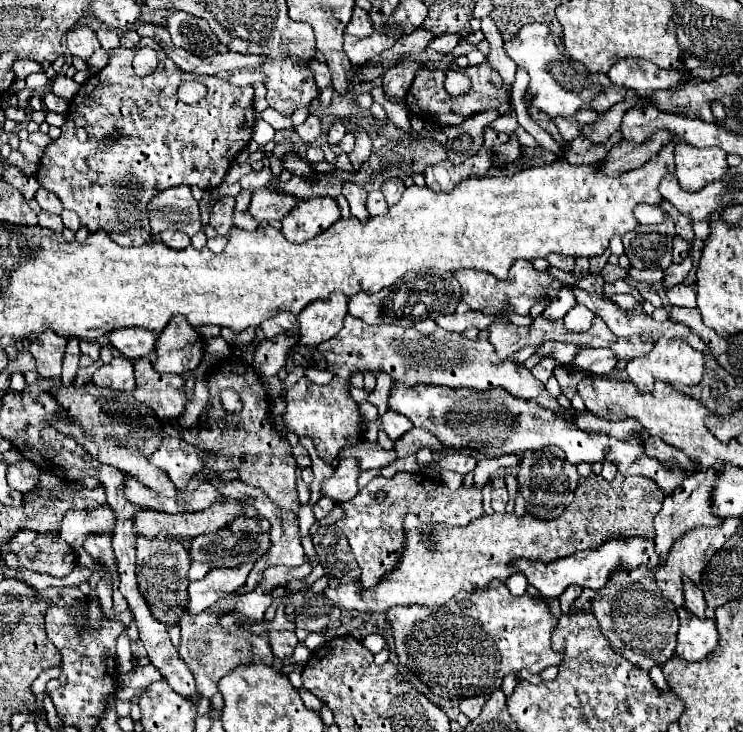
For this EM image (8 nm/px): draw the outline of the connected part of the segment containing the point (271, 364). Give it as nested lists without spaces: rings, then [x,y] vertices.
[[[275,335],[271,339],[265,339],[255,351],[255,369],[257,369],[257,373],[263,379],[271,377],[271,375],[277,375],[277,371],[281,367],[285,367],[287,355],[293,347],[297,347],[297,335],[291,335],[291,337]]]

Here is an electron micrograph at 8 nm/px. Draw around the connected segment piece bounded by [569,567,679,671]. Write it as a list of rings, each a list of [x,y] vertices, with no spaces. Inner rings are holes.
[[[637,567],[637,571],[619,571],[613,575],[601,591],[583,589],[583,593],[573,601],[569,615],[583,609],[593,613],[613,651],[625,655],[625,659],[641,667],[641,671],[649,671],[651,667],[669,661],[675,653],[679,617],[671,607],[673,605],[657,591],[653,571],[649,571],[649,567]]]

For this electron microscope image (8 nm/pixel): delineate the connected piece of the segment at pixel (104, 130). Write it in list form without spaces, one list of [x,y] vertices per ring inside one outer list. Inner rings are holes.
[[[125,47],[109,51],[109,63],[91,75],[73,97],[67,123],[61,127],[59,139],[45,147],[39,159],[39,169],[33,175],[41,187],[55,193],[63,201],[65,209],[71,209],[79,215],[81,225],[87,227],[89,233],[103,229],[115,243],[123,247],[139,247],[155,241],[147,219],[147,203],[153,195],[157,195],[157,191],[177,185],[195,185],[205,191],[221,185],[235,155],[249,145],[255,125],[251,85],[239,87],[213,75],[183,73],[169,58],[164,62],[164,69],[157,69],[157,73],[151,77],[139,79],[131,69],[133,55],[135,51]],[[183,79],[204,80],[208,88],[206,98],[193,105],[181,103],[177,99],[177,87],[183,83]],[[79,127],[87,131],[87,143],[77,141],[75,133]],[[113,133],[121,133],[121,137],[109,149],[99,149],[101,139]]]

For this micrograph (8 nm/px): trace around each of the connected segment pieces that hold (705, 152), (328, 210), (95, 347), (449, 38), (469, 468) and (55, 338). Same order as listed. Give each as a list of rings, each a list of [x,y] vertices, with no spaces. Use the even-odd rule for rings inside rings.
[[[675,143],[675,175],[679,179],[679,185],[687,191],[699,191],[707,183],[721,179],[727,171],[727,159],[725,151],[719,147],[705,147],[697,149],[689,143]]]
[[[315,197],[299,203],[283,221],[281,233],[287,241],[303,243],[313,239],[321,231],[329,229],[335,221],[341,219],[337,201],[331,197]]]
[[[81,341],[79,347],[81,347],[83,355],[89,355],[93,361],[99,361],[99,349],[101,349],[99,343],[95,343],[95,341]]]
[[[441,35],[441,37],[435,37],[431,41],[429,49],[439,51],[439,53],[449,53],[461,39],[463,39],[463,35]]]
[[[453,451],[447,457],[437,459],[435,465],[443,467],[443,469],[449,469],[449,471],[455,471],[459,475],[467,475],[467,473],[473,473],[473,469],[477,465],[477,459],[471,457],[467,451]]]
[[[53,331],[41,333],[29,347],[31,355],[37,361],[37,373],[41,377],[59,377],[61,375],[61,361],[65,353],[67,339],[61,335],[53,335]]]

